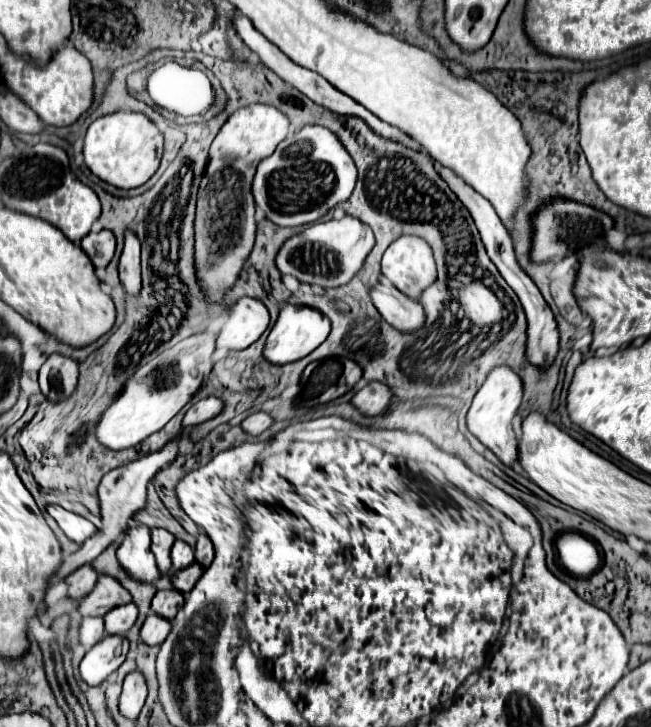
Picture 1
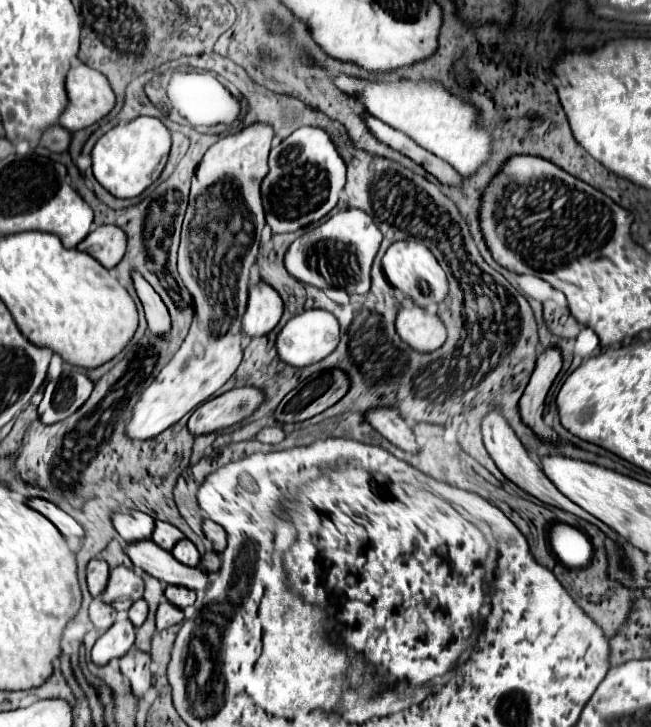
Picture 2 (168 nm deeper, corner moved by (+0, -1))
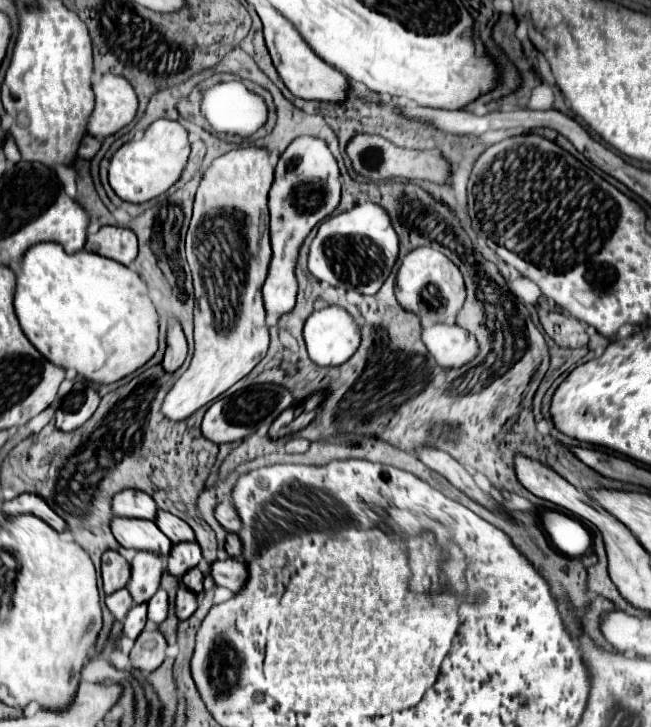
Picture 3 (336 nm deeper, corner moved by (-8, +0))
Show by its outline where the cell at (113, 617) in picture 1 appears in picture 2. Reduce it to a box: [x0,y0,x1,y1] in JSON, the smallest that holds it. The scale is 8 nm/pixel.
[127,599,147,627]

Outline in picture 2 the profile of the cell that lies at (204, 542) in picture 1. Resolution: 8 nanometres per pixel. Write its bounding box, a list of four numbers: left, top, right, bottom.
[203,519,225,553]

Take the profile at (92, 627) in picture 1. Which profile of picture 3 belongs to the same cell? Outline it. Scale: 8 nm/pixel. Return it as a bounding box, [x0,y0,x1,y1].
[105,588,133,622]

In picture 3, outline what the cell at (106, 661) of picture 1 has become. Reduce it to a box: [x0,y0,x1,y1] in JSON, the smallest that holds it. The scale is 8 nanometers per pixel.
[123,604,147,640]

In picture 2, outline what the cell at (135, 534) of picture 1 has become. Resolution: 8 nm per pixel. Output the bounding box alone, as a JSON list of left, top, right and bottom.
[113,513,155,543]

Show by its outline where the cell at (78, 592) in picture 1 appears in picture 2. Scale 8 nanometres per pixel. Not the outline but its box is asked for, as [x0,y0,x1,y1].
[87,559,109,597]

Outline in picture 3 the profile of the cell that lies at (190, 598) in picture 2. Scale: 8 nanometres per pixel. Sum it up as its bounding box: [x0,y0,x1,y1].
[183,568,203,592]

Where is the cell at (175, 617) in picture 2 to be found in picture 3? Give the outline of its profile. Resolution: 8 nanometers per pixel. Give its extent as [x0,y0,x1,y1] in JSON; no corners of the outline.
[175,586,197,620]

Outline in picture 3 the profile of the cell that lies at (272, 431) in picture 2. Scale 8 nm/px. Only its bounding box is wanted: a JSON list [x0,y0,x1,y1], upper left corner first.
[285,438,309,454]

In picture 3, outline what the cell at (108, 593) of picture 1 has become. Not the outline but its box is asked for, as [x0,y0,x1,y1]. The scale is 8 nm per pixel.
[127,550,163,604]

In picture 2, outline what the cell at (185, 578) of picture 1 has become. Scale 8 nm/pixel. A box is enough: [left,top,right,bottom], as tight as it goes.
[201,551,219,573]

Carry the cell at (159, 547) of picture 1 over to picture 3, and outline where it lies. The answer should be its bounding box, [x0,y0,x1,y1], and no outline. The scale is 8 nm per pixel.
[155,510,195,544]

